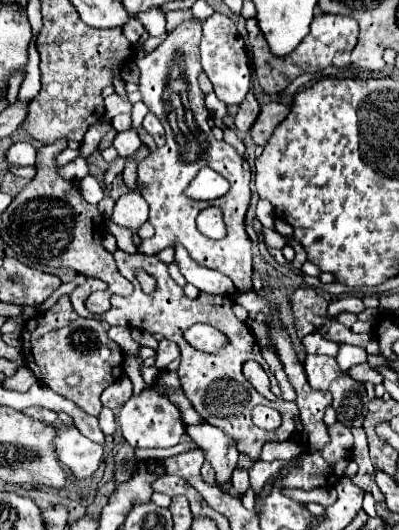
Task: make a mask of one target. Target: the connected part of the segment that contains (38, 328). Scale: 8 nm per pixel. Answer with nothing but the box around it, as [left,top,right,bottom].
[22,295,124,415]

